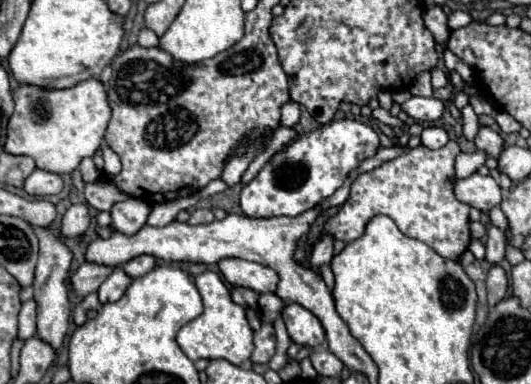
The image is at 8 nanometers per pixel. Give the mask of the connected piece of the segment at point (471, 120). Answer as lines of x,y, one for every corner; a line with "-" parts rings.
465,106
461,114
463,114
463,134
465,134
465,138
467,138
469,142
473,142
475,136
477,136
477,132
479,132
479,120
477,120
477,114
473,112
471,106

